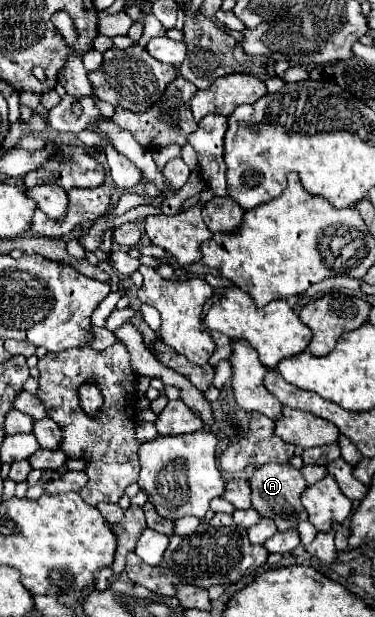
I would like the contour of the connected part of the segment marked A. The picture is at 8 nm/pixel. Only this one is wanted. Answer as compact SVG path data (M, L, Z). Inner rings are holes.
M266 463L254 471L250 477L252 487L252 507L266 519L272 519L278 527L278 531L296 529L300 521L308 519L306 509L302 507L302 491L306 491L306 481L298 469L294 469L290 463Z

